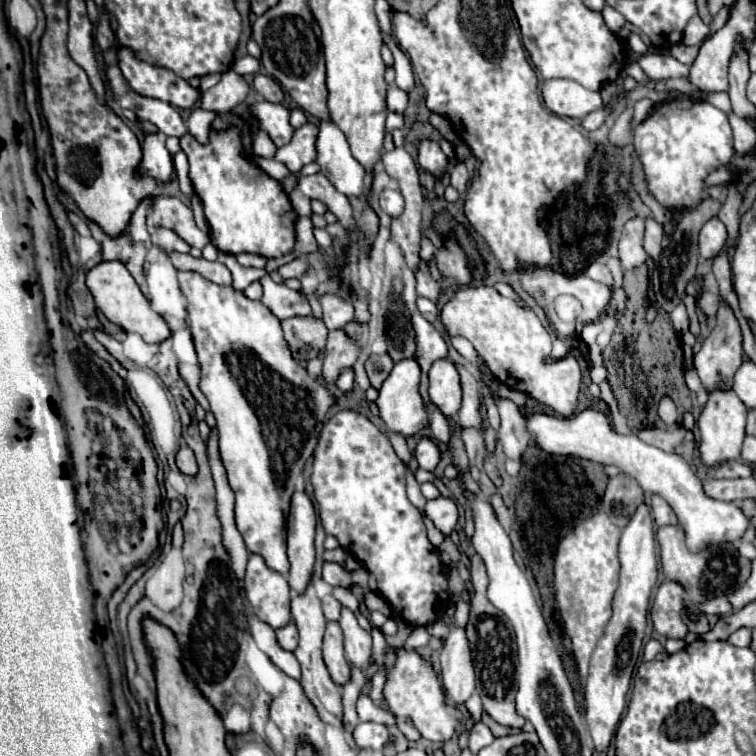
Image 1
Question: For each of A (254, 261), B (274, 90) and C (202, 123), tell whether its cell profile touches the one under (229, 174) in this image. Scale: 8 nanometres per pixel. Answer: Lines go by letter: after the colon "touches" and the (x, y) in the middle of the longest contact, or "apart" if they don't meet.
A: touches (253, 253)
B: apart
C: touches (197, 140)

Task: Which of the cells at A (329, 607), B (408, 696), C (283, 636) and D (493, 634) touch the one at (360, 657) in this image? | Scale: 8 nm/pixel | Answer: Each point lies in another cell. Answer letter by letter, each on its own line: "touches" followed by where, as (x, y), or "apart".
A: touches (340, 613)
B: apart
C: apart
D: apart

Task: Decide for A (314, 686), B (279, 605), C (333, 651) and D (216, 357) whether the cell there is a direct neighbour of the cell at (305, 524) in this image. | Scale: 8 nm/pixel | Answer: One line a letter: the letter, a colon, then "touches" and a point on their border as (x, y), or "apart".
A: touches (303, 593)
B: touches (289, 585)
C: apart
D: touches (286, 532)

